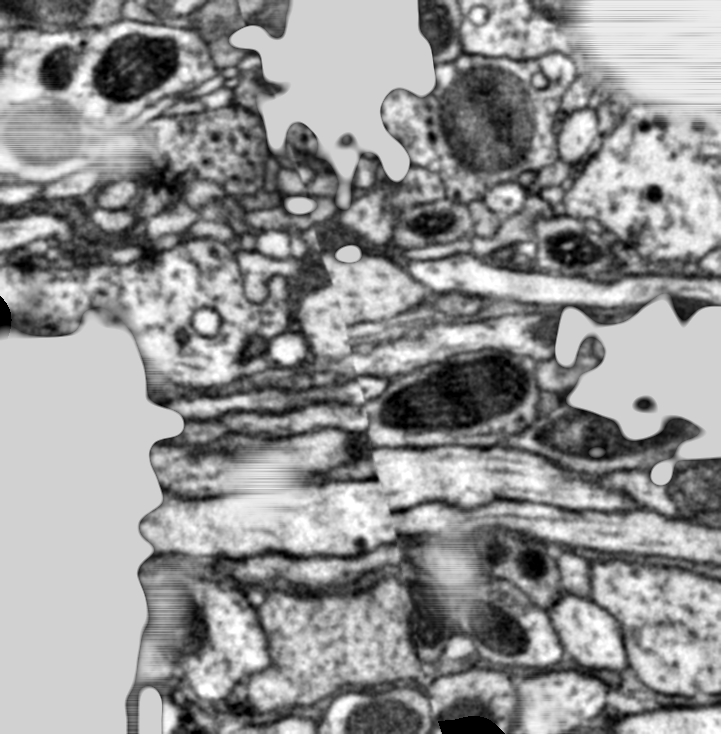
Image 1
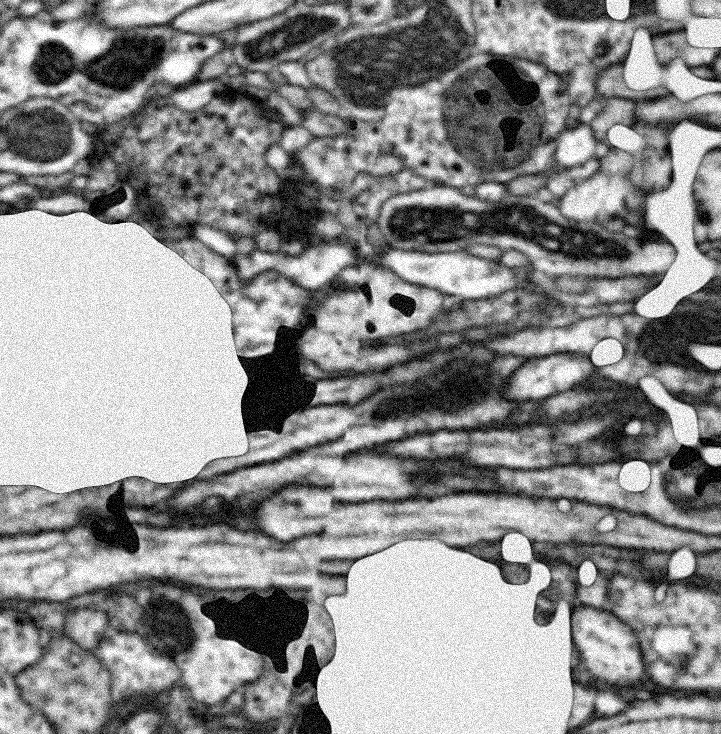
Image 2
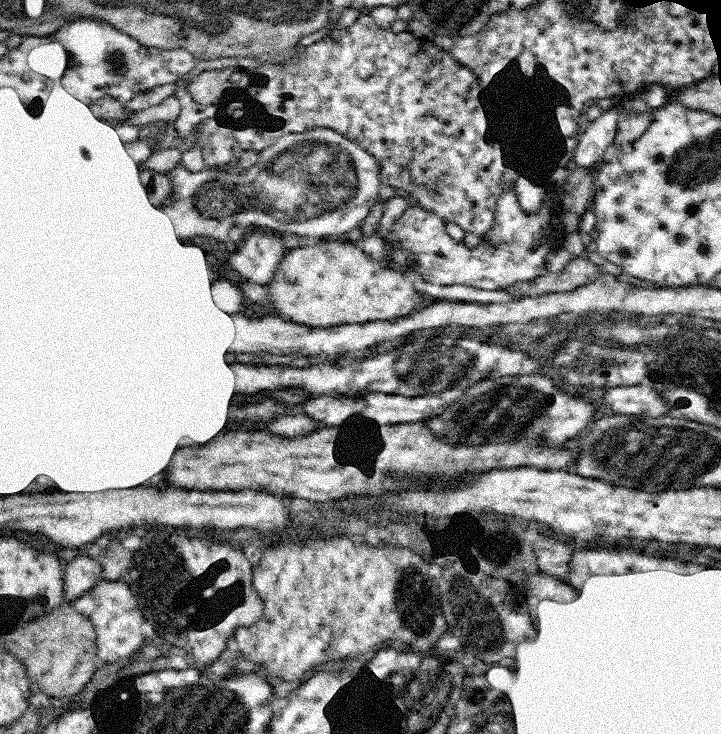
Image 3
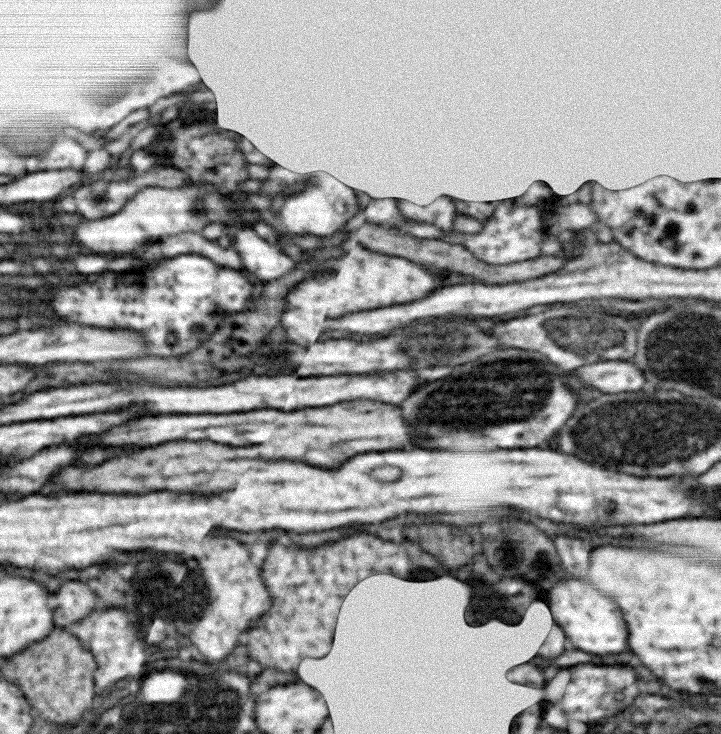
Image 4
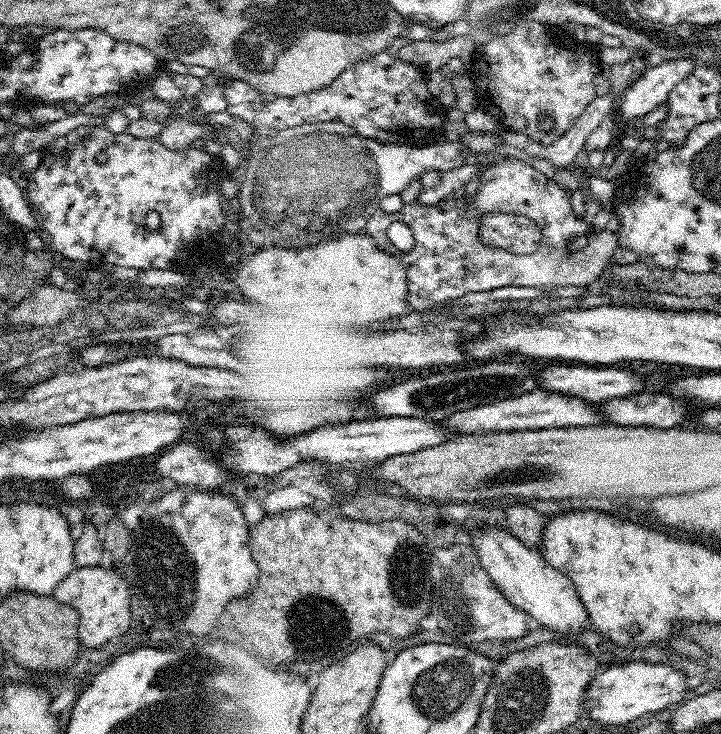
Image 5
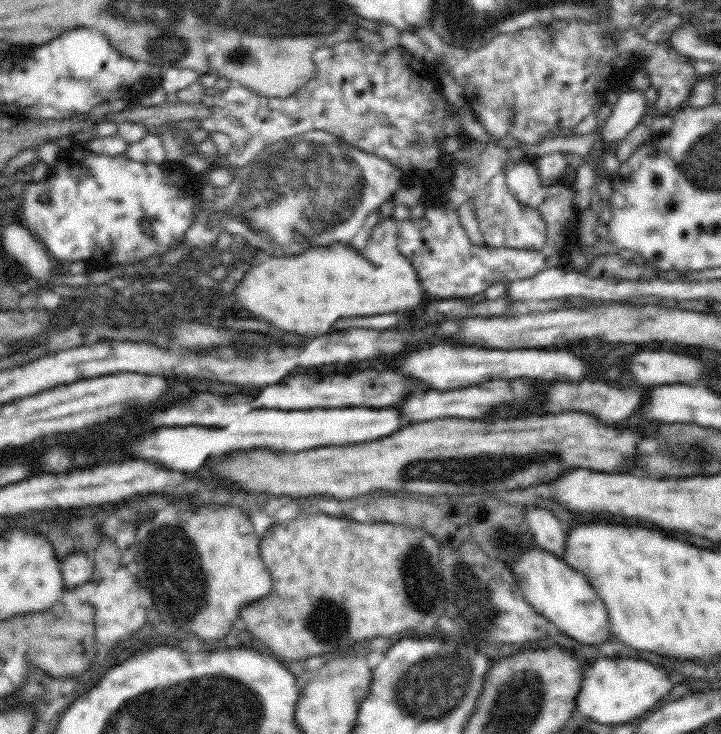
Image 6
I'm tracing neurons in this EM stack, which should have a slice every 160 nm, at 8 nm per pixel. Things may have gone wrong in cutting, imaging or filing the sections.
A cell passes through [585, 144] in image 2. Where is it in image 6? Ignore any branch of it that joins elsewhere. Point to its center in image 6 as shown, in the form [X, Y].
[631, 107]

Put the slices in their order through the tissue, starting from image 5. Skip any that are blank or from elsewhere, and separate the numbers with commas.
5, 6, 3, 4, 1, 2

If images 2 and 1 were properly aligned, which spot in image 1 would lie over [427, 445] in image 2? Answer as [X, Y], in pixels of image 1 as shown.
[420, 444]

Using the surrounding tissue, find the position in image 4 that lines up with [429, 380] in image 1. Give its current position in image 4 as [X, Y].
[441, 379]

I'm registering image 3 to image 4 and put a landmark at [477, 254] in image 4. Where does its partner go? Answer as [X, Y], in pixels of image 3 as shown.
[469, 270]

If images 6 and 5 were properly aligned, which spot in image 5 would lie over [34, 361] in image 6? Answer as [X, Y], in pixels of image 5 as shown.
[43, 352]

